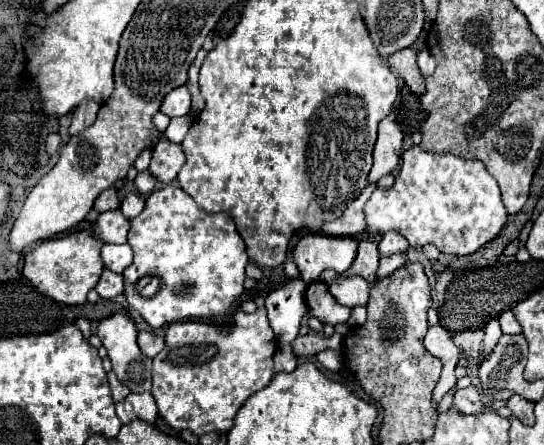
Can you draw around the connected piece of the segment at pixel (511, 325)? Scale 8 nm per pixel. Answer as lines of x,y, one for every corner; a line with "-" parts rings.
506,310
504,314
500,314
498,322
500,322
500,328
502,328
504,334
520,334
520,332
522,332
522,328
520,328
520,324
516,322
512,310

